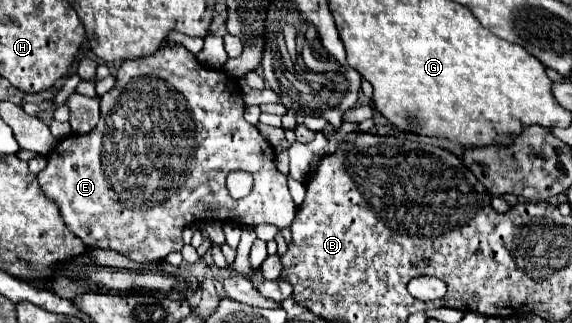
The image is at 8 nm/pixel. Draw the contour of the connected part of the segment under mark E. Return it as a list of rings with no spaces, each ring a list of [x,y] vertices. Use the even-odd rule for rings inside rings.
[[[165,45],[161,47],[155,55],[149,55],[149,57],[141,57],[141,59],[131,59],[131,61],[125,61],[119,71],[117,71],[117,83],[111,91],[107,91],[103,97],[101,97],[101,119],[97,123],[97,127],[83,135],[83,137],[67,137],[63,139],[61,143],[55,145],[55,149],[49,153],[47,157],[47,167],[37,173],[37,181],[45,193],[45,197],[49,197],[51,201],[57,203],[59,207],[59,213],[61,213],[61,219],[65,221],[65,225],[87,245],[87,247],[99,247],[99,249],[113,249],[137,263],[153,263],[153,261],[161,261],[165,259],[171,251],[181,251],[183,247],[183,239],[181,239],[181,233],[187,225],[191,223],[201,223],[201,221],[233,221],[233,223],[243,223],[243,225],[251,225],[251,227],[257,227],[257,225],[263,225],[263,223],[271,223],[279,229],[283,227],[289,227],[295,219],[295,203],[289,195],[289,189],[287,189],[287,177],[281,175],[275,167],[275,151],[273,147],[261,137],[259,129],[251,123],[245,121],[243,117],[243,111],[245,111],[245,103],[243,103],[243,97],[241,97],[241,89],[237,85],[237,79],[229,77],[225,71],[221,69],[205,69],[201,63],[197,63],[195,55],[189,53],[185,47],[179,47],[179,45]],[[231,171],[247,171],[253,175],[255,179],[255,185],[251,189],[251,193],[243,199],[233,199],[229,195],[229,189],[225,185],[225,179]]]

